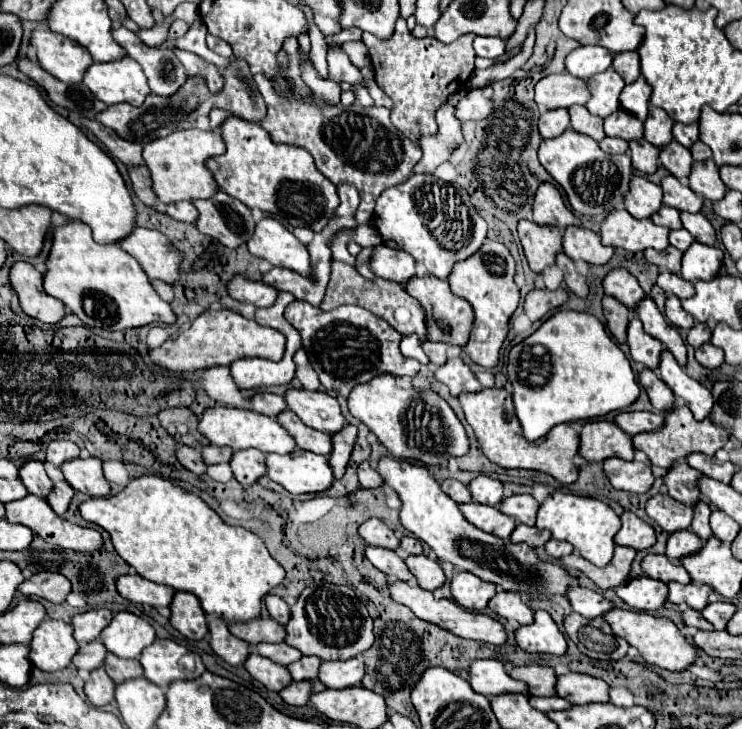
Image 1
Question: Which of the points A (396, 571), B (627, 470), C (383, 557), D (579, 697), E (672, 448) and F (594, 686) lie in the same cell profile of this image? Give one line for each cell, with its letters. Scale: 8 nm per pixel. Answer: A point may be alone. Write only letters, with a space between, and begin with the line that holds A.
A C
B
D F
E

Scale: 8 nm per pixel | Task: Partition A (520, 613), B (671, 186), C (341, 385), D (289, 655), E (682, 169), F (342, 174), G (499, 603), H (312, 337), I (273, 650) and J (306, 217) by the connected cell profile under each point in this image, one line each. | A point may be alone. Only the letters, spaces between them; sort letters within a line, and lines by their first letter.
A G
B
C H
D I
E
F
J

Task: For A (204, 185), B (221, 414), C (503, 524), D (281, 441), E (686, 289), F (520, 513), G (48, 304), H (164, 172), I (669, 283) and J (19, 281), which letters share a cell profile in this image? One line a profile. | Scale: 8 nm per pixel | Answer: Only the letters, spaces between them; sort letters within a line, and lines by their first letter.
A H
B D
C
E I
F
G J

